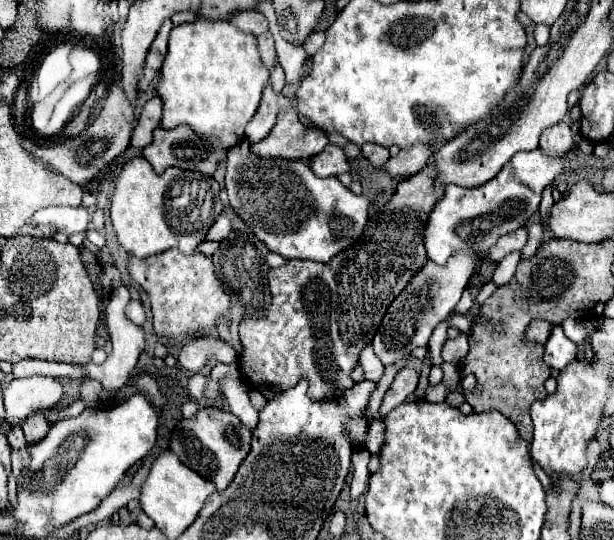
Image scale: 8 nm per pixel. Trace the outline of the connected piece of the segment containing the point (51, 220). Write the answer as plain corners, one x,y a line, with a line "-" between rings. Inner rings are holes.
54,206
54,208
42,208
38,214
34,214
36,224
52,226
58,232
64,234
76,234
86,232
90,226
90,212
82,206

